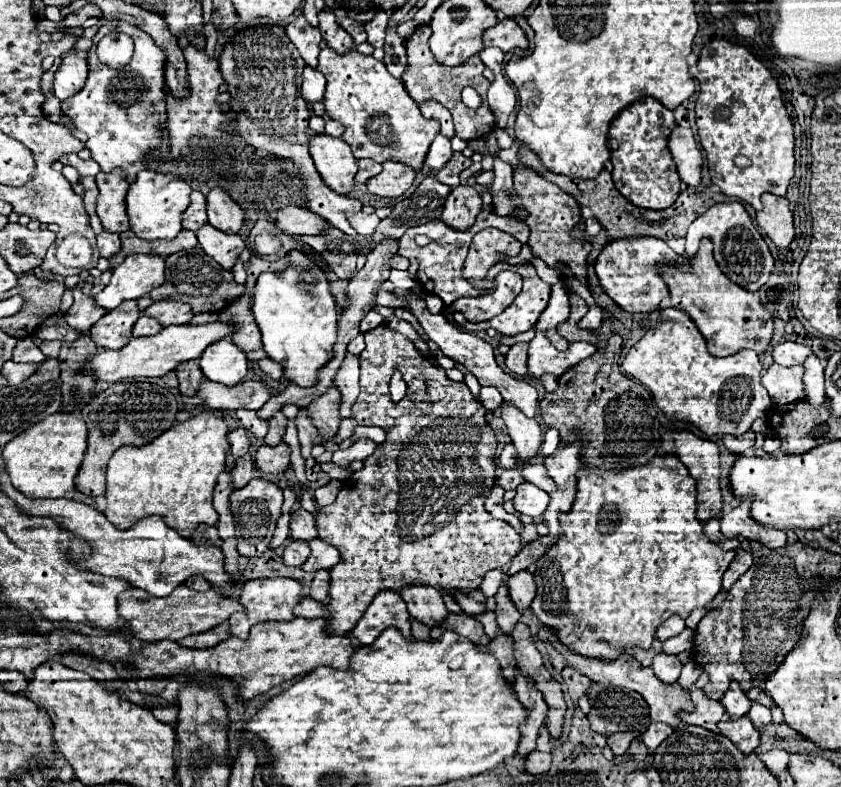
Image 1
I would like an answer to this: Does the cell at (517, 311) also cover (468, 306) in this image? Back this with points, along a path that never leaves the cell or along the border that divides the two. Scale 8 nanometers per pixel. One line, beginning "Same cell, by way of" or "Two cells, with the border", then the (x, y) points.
Two cells, with the border (450, 316), (454, 312), (461, 312), (469, 321), (483, 322), (502, 313), (522, 291), (521, 275), (511, 271)

